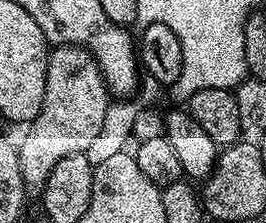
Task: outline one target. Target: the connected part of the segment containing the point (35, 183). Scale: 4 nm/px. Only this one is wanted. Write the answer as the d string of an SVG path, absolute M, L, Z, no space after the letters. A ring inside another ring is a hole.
M53 47L47 61L47 85L43 105L17 147L19 169L23 173L25 190L40 193L47 185L47 177L63 157L92 152L105 118L109 115L111 96L93 54L84 47Z

